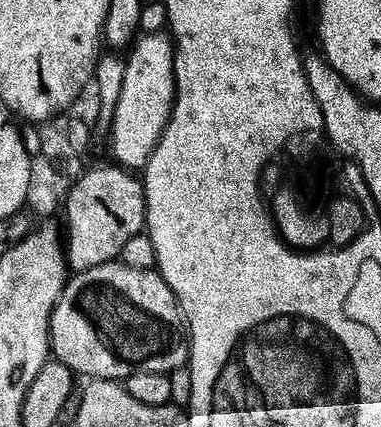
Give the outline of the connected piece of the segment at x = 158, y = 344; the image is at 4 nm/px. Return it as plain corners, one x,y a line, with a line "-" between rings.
112,262
74,273
53,306
49,334
51,356
70,368
72,373
91,380
123,382
129,374
138,372
170,373
175,368
184,367
189,360
187,329
179,302
155,268
133,270
133,266

